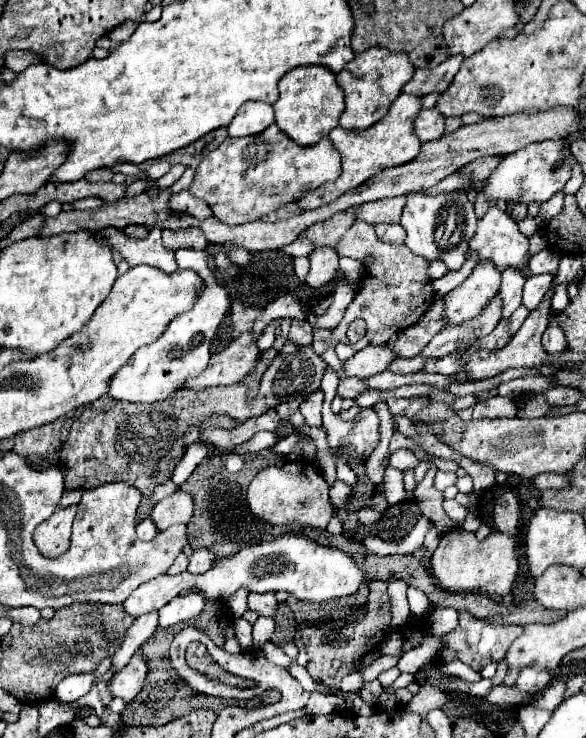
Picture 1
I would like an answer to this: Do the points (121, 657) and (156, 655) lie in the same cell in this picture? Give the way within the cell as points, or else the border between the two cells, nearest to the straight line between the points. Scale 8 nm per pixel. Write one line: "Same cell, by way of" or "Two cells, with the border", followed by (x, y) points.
Two cells, with the border (138, 652), (140, 646), (159, 628)

